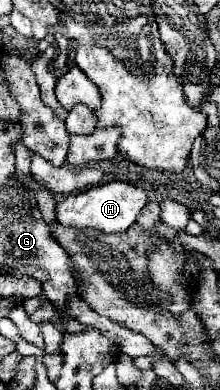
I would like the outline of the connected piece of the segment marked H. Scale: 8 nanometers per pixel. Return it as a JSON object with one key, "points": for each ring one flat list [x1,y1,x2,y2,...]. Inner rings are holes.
{"points":[[107,182,107,184,95,186,95,188,65,196,61,200,61,204,57,204,57,220,63,226,73,226,73,228,91,226,105,234,125,232,131,224,137,222,137,216,147,206,147,202,149,202,149,198,143,188,127,184,127,182]]}

